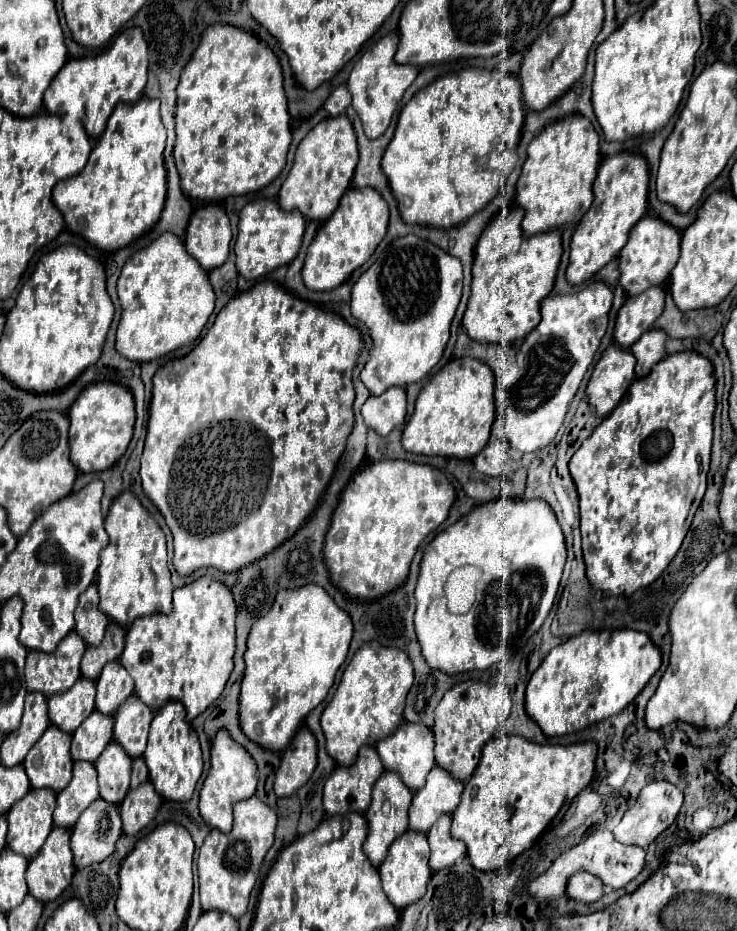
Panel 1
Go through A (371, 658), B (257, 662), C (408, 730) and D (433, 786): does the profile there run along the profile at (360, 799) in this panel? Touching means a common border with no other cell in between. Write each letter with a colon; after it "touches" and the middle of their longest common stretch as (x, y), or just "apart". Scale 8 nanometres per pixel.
A: touches (356, 756)
B: apart
C: touches (379, 757)
D: apart

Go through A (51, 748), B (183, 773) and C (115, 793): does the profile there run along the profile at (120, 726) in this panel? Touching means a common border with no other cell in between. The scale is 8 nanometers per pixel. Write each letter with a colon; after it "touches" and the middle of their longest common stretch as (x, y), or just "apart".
A: apart
B: touches (148, 734)
C: touches (123, 749)

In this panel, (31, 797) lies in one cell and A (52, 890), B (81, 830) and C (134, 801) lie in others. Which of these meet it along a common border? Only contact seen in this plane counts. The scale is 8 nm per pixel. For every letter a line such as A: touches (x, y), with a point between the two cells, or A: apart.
A: touches (43, 843)
B: apart
C: apart

